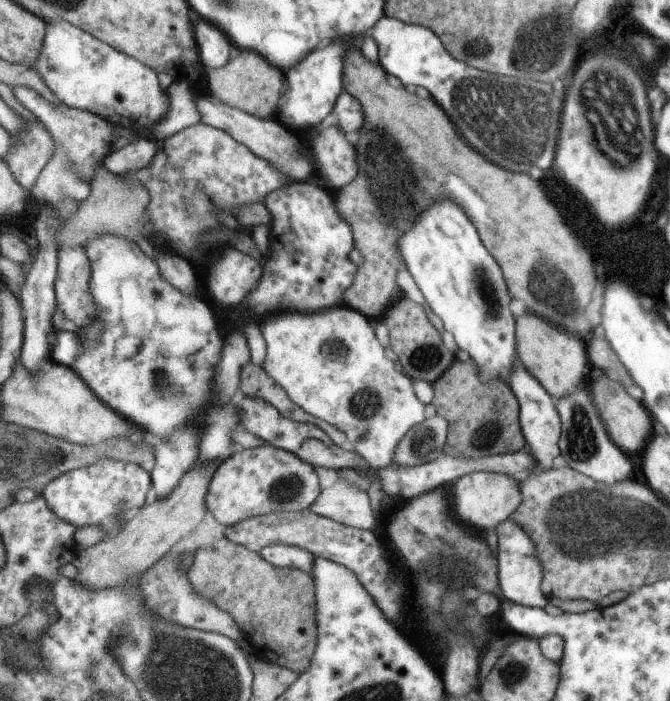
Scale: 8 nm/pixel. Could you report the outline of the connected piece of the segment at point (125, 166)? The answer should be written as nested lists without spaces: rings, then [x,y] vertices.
[[[151,135],[139,136],[138,142],[113,151],[105,158],[104,166],[120,176],[136,173],[148,166],[156,152],[157,140]]]

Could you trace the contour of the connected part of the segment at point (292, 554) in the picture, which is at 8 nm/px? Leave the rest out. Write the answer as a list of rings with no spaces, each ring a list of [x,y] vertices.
[[[271,545],[261,551],[263,556],[282,569],[299,569],[304,573],[313,575],[316,556],[305,549],[289,545]]]

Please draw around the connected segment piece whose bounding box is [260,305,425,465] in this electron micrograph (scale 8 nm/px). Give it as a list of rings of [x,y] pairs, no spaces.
[[[346,305],[314,313],[288,309],[263,322],[260,330],[267,346],[264,369],[285,388],[293,402],[341,429],[348,436],[351,448],[359,456],[365,456],[367,465],[390,464],[403,436],[423,423],[423,404],[415,398],[409,378],[393,370],[393,364],[385,360],[383,348],[357,309]]]

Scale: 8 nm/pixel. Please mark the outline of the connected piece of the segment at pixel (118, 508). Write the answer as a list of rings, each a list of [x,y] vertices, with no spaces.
[[[99,459],[89,466],[73,469],[53,479],[43,489],[50,507],[63,520],[79,527],[99,523],[123,530],[145,504],[147,490],[151,486],[151,476],[139,464],[112,459]]]

